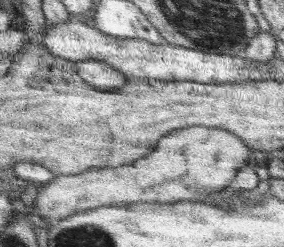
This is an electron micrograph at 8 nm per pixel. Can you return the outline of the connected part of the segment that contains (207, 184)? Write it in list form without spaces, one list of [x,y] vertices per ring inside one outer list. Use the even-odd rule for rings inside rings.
[[[191,126],[171,132],[158,142],[154,151],[118,168],[91,168],[78,174],[55,176],[43,185],[30,211],[56,223],[74,213],[103,206],[120,206],[139,202],[172,204],[184,199],[201,202],[201,194],[226,188],[236,173],[248,165],[251,147],[230,131],[205,126]]]

